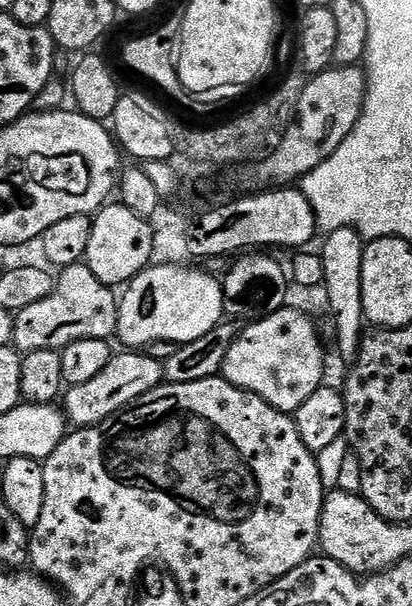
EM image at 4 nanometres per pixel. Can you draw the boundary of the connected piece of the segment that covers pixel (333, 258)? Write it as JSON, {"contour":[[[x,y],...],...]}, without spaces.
{"contour":[[[353,227],[339,228],[338,231],[327,234],[323,239],[324,245],[320,249],[324,275],[322,287],[323,290],[326,289],[326,299],[336,331],[338,353],[345,360],[345,364],[350,365],[355,361],[360,350],[366,327],[361,291],[362,255],[365,242]]]}

